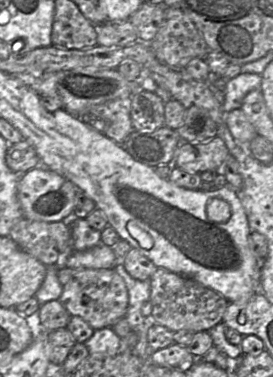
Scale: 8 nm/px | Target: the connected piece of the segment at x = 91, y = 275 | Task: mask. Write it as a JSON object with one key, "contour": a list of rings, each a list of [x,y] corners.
{"contour":[[[60,268],[57,271],[62,286],[59,301],[71,316],[81,317],[93,330],[112,327],[126,316],[128,291],[114,269]]]}

